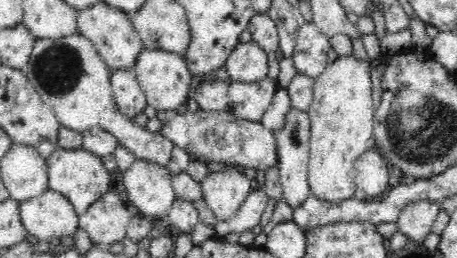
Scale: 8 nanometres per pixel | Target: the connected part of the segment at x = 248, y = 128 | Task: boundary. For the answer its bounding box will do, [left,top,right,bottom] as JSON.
[162,110,278,171]

